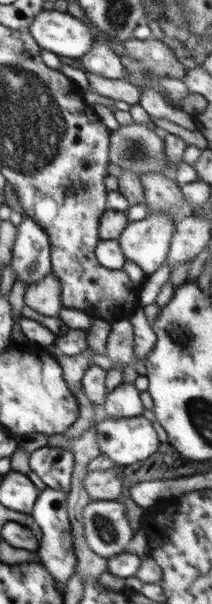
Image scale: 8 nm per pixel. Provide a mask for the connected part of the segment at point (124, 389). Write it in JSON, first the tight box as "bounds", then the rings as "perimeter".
{"bounds":[103,383,148,418],"perimeter":[[[122,383],[108,391],[103,407],[110,418],[132,418],[148,409],[145,393],[136,389],[134,383]]]}

